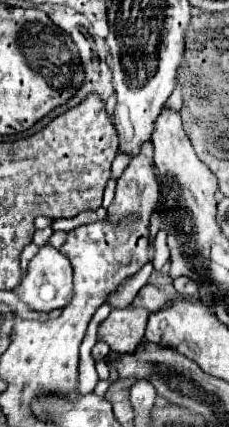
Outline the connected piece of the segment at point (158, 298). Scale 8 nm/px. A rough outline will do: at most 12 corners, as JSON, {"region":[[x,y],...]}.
{"region":[[145,285],[131,305],[159,311],[179,299],[169,287]]}

